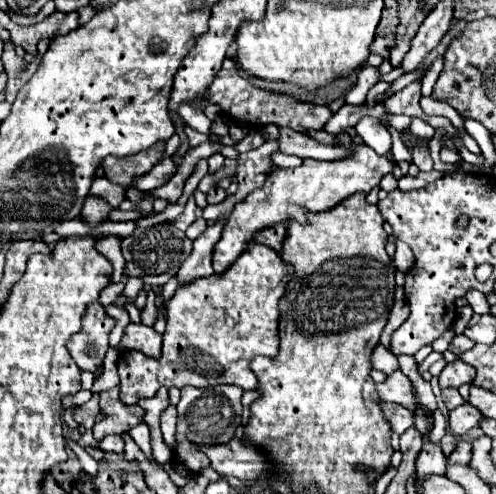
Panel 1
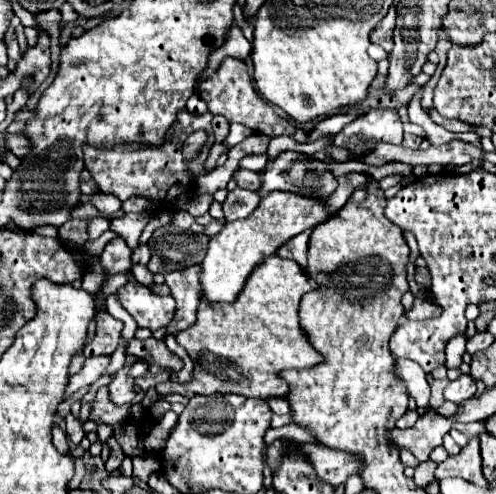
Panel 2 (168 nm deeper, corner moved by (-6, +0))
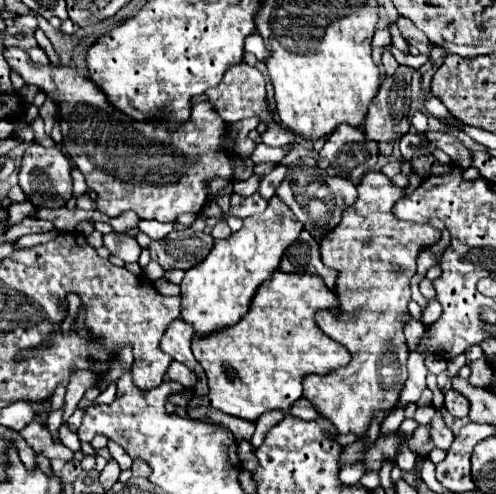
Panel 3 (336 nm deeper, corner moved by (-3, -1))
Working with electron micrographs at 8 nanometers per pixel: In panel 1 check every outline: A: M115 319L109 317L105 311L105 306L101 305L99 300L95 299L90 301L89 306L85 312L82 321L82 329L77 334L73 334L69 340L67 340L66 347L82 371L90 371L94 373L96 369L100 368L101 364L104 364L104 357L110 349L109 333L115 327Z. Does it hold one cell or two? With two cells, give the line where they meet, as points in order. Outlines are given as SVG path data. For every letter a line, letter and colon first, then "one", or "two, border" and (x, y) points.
A: one

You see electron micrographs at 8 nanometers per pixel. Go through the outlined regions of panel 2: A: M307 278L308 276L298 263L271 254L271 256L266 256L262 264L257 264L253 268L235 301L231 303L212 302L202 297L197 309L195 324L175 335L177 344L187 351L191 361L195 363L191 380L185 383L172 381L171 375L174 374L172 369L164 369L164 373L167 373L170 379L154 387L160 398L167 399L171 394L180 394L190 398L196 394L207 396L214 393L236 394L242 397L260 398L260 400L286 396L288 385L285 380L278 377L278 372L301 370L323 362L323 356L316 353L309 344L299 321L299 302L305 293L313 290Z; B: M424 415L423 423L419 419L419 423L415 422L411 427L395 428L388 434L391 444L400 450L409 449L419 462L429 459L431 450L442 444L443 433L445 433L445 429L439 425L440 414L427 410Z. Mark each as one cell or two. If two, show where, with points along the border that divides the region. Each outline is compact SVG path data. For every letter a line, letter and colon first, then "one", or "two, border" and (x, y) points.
A: one
B: one

